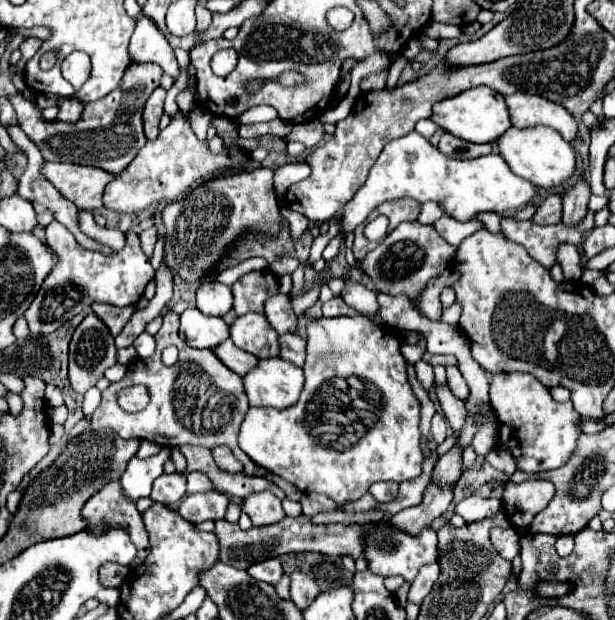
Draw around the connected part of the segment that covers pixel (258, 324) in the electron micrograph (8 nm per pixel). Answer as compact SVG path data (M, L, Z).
M246 313L230 325L230 339L236 347L266 359L278 355L278 333L266 323L262 313Z

